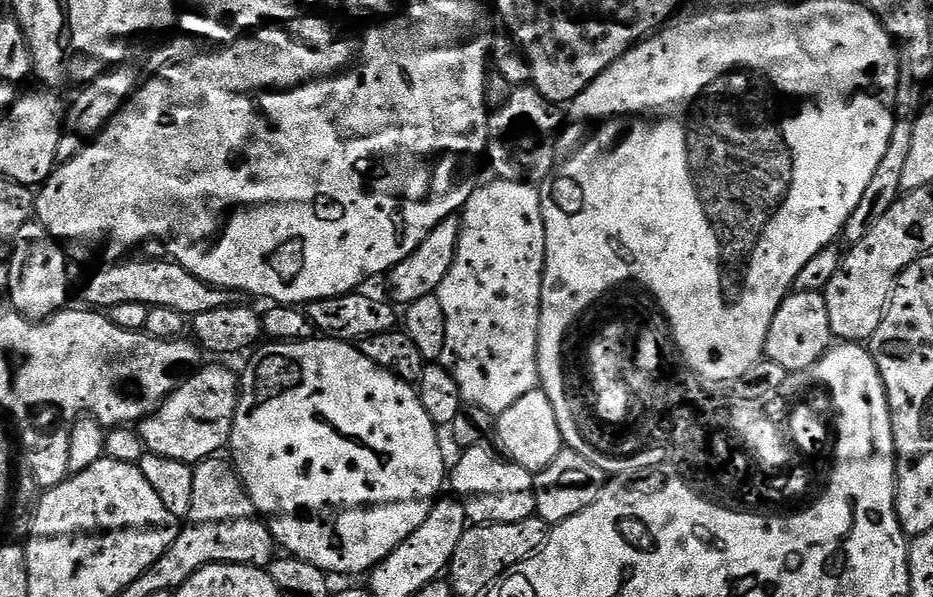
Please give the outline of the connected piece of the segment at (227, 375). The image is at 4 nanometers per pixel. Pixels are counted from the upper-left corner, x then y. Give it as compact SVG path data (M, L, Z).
M212 362L209 368L201 367L193 371L187 378L181 380L180 385L160 403L157 412L153 412L146 420L141 420L138 433L143 440L148 452L158 454L162 458L174 458L193 466L217 455L220 447L227 445L232 439L232 427L236 422L238 407L238 376L228 368L223 368L223 363Z

